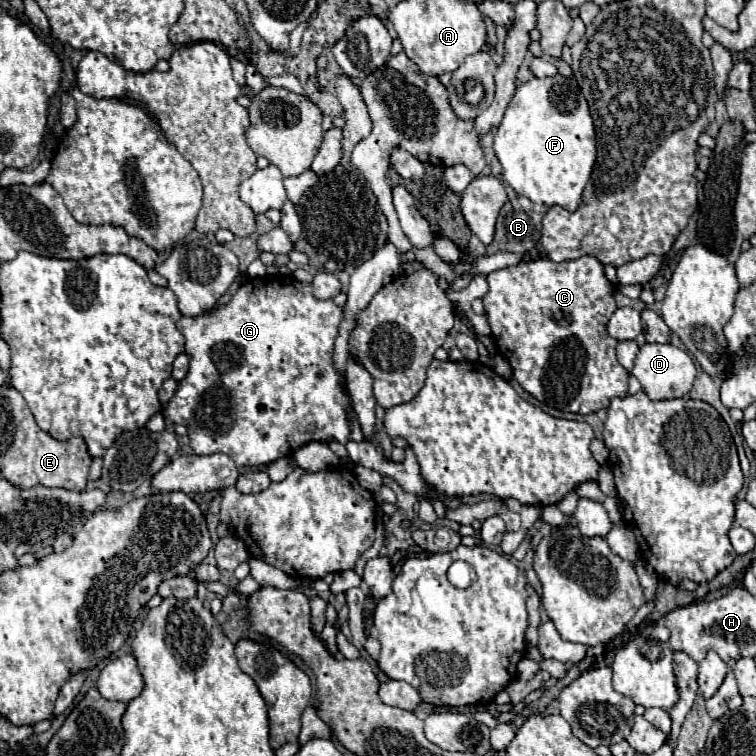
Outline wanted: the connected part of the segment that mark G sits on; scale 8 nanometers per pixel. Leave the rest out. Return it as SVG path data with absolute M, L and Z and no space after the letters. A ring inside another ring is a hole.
M268 274L264 278L252 278L248 282L244 282L238 292L232 296L232 300L216 310L216 312L206 312L198 318L180 318L176 322L176 328L184 334L186 338L186 354L190 358L190 370L184 376L184 380L180 380L176 394L170 398L168 408L166 408L166 416L172 422L180 422L188 428L188 438L190 438L190 448L198 454L198 456L210 456L216 452L228 454L236 466L264 466L264 464L272 464L278 458L284 456L292 456L298 448L310 444L310 442L340 442L340 444L348 444L350 440L350 420L348 420L348 408L352 406L348 392L342 388L344 384L344 374L336 370L334 366L334 344L338 338L338 328L340 322L344 320L344 310L340 306L336 306L332 300L318 300L312 294L312 286L310 284L302 284L298 282L294 276L286 276L286 274Z

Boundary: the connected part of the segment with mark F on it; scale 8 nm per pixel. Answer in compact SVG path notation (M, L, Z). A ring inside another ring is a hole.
M556 74L552 78L532 78L516 88L512 102L508 104L502 122L498 124L494 136L494 152L502 164L502 178L522 196L532 202L546 206L562 206L566 210L576 210L580 206L582 190L590 178L594 160L596 160L596 138L594 124L586 104L586 98L580 92L580 86L574 78Z

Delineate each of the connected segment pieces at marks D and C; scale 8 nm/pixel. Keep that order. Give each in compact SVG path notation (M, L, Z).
M668 342L666 344L644 344L640 348L640 354L636 356L636 362L630 374L640 380L644 392L652 400L674 400L674 398L684 398L690 394L694 380L696 380L696 366L686 350L680 350Z
M582 256L574 262L550 262L550 260L534 260L530 264L522 262L522 264L516 264L516 266L508 266L508 268L502 268L502 270L496 270L496 272L490 272L486 276L488 280L488 294L482 298L484 302L484 308L486 308L486 318L490 322L490 328L492 328L492 338L500 350L500 354L508 360L508 364L512 366L512 372L514 372L514 378L518 380L518 384L530 392L534 398L538 398L540 402L552 406L552 408L558 408L558 410L564 410L564 412L574 412L574 414L590 414L590 412L598 412L600 408L608 408L610 400L612 398L626 398L628 396L628 370L622 368L616 360L616 344L618 340L610 338L606 334L606 322L610 320L610 316L614 314L616 310L616 302L614 302L614 286L606 280L604 276L604 270L602 270L602 264L596 260L596 258L590 258L590 256Z

